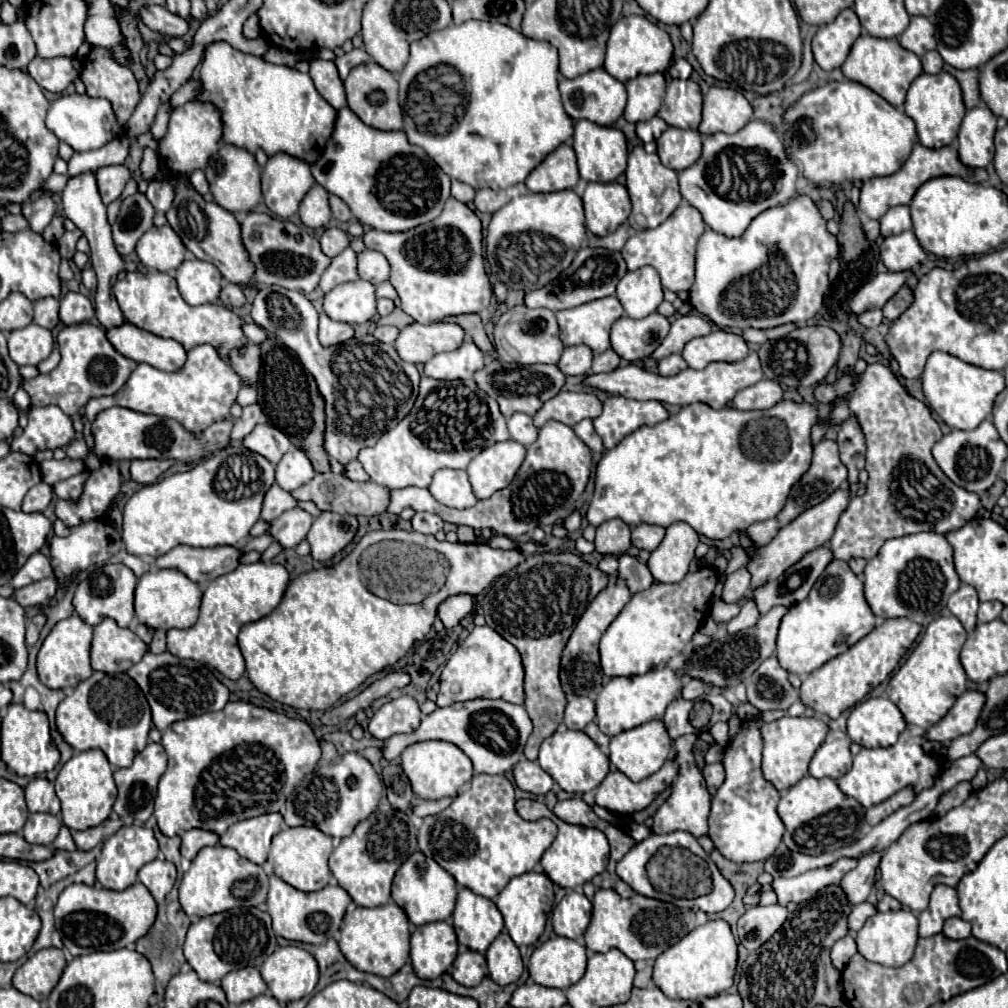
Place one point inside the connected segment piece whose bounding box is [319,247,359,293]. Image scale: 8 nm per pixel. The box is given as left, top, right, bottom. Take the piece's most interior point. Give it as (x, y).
(344, 267)

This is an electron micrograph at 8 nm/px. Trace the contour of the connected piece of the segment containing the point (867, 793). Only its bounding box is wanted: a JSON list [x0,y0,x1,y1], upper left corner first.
[837,729,941,809]

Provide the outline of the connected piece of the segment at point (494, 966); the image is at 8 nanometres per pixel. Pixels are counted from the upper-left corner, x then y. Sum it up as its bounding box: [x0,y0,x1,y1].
[485,929,523,987]

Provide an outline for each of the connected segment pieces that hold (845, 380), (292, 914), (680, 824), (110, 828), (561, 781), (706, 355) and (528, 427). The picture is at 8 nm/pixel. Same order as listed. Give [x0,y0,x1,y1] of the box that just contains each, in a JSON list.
[[815,363,979,561],[267,875,351,945],[653,735,711,837],[73,819,121,851],[539,731,609,793],[681,331,749,369],[509,413,537,445]]

